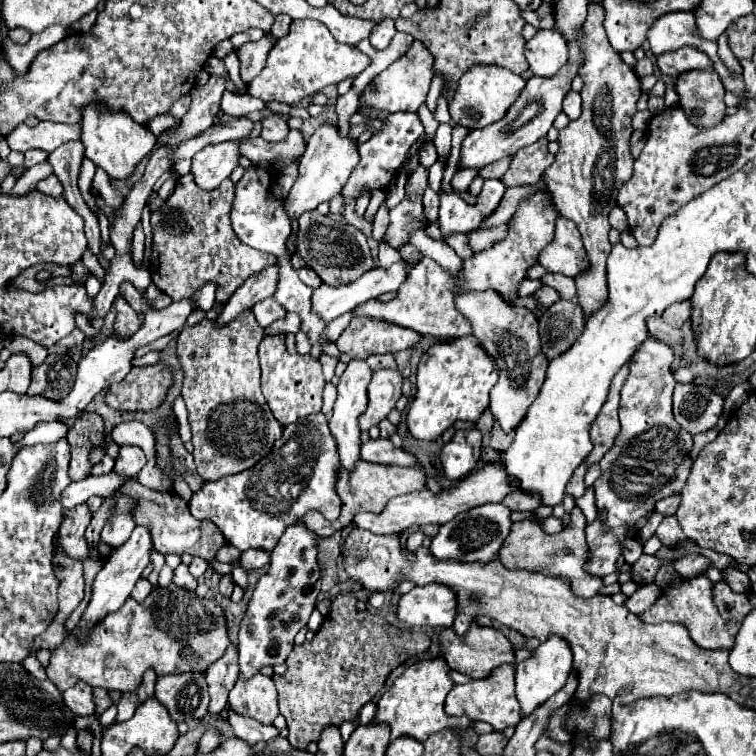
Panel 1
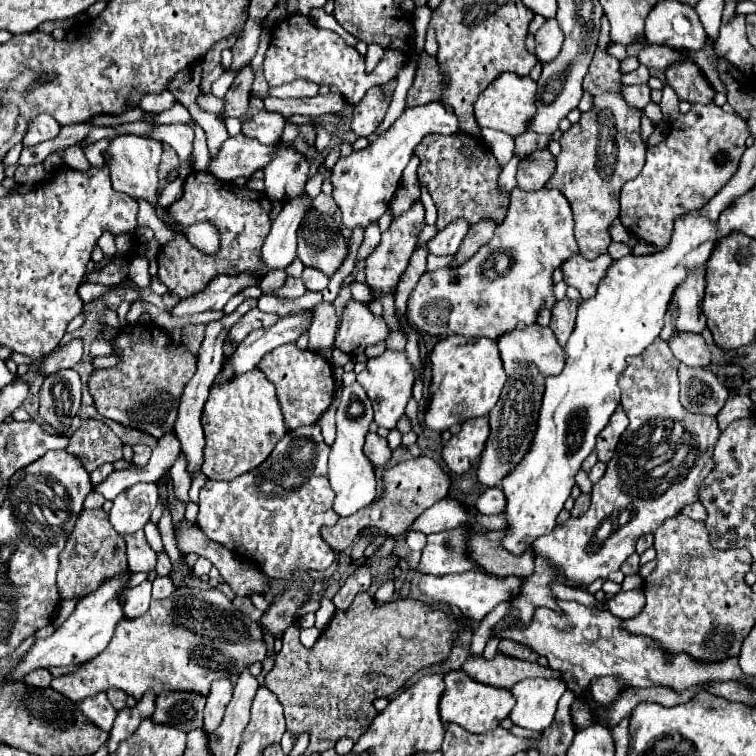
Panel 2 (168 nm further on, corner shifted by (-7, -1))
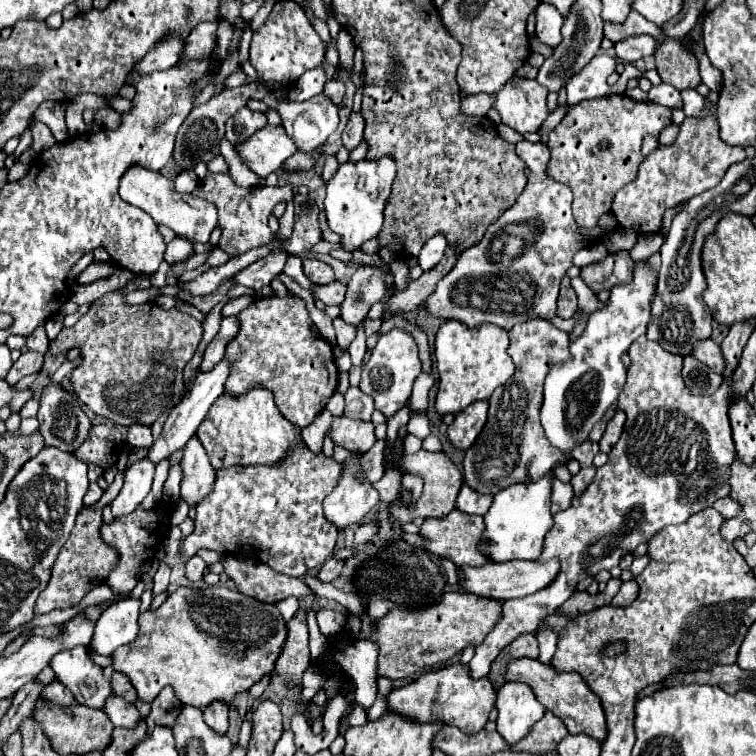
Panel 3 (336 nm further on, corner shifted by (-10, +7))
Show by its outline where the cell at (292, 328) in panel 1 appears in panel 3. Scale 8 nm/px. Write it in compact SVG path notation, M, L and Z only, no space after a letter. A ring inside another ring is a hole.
M223 358L221 362L215 364L213 370L201 372L201 374L197 376L197 380L195 380L191 392L187 392L185 398L183 398L183 402L179 402L179 406L175 406L175 410L169 412L169 416L167 416L167 420L165 420L165 426L163 426L163 430L161 430L161 434L159 434L159 438L155 440L153 448L151 448L149 454L147 454L147 460L151 460L153 464L159 464L161 460L169 458L175 450L185 448L187 440L197 432L199 424L201 424L203 418L207 416L207 410L211 408L211 404L217 400L219 394L223 394L223 384L225 384L225 380L227 380L229 374L231 374L231 366L233 366L231 360Z

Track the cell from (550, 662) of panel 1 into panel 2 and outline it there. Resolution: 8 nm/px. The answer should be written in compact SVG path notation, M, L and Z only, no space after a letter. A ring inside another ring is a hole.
M532 678L526 682L518 682L510 690L510 694L516 700L516 706L512 708L508 718L512 720L512 724L520 728L542 732L552 724L556 704L564 692L564 680Z

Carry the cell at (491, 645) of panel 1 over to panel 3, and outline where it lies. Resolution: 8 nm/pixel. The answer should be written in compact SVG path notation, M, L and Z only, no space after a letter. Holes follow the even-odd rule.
M519 658L519 660L513 660L507 664L505 680L517 680L517 682L525 682L525 684L533 686L539 702L549 712L553 712L557 718L561 718L571 734L587 732L593 738L597 738L599 742L605 740L607 726L605 726L605 714L603 714L601 700L591 692L587 682L583 682L581 674L557 672L551 664L541 664L539 660L531 660L531 658Z

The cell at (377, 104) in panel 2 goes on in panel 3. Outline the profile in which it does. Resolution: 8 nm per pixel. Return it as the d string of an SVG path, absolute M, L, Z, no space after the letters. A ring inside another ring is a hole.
M351 112L349 122L343 130L343 146L353 150L361 140L363 140L363 130L365 130L365 118L361 112Z

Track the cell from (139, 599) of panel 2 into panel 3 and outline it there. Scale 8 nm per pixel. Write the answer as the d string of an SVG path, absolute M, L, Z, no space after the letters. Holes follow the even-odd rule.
M125 598L111 604L99 618L95 628L95 642L91 642L91 650L111 656L111 652L123 644L131 644L137 638L139 626L139 598Z

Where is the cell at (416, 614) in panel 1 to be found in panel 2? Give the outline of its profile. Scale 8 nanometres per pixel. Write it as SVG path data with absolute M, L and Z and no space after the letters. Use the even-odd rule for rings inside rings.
M464 572L464 574L446 574L446 576L430 576L424 574L420 588L424 594L428 594L432 600L436 602L444 602L444 604L454 604L460 608L460 612L466 618L472 618L474 622L480 622L490 610L494 610L498 604L514 600L520 596L520 586L522 586L522 578L518 576L506 576L504 580L498 580L494 576L488 574L476 574L476 572Z

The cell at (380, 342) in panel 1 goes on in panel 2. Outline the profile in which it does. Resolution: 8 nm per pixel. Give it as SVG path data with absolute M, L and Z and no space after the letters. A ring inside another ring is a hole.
M350 300L342 312L334 346L350 356L358 356L366 346L378 344L386 338L388 326L384 318L374 316L366 304Z

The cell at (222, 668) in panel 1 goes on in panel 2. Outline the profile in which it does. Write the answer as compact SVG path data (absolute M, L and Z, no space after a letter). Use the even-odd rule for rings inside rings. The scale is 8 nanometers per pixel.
M226 678L216 680L212 684L212 690L206 698L206 708L204 708L204 730L208 734L212 734L220 726L230 698L232 698L232 682Z

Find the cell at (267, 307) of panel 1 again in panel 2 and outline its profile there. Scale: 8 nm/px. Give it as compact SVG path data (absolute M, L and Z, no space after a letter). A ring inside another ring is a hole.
M258 308L250 310L246 316L240 318L240 322L236 322L236 326L232 326L232 330L228 332L228 338L224 342L224 356L228 358L234 348L252 332L252 330L258 330L258 328L266 328L266 326L272 326L276 324L278 316L276 314L266 314Z

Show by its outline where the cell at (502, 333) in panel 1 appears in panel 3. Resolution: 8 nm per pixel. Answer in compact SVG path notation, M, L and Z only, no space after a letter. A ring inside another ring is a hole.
M529 320L529 322L517 324L515 328L511 328L509 340L511 340L511 344L507 348L507 354L515 362L515 374L499 390L495 390L495 394L489 398L487 424L481 430L475 444L465 452L465 458L463 458L465 484L471 486L477 492L483 492L483 494L497 494L505 486L515 484L515 482L525 480L525 478L531 478L531 480L541 478L543 474L551 472L551 468L557 462L563 460L563 454L559 454L559 450L555 450L547 442L547 436L545 436L545 432L541 428L541 422L539 422L539 408L541 408L541 402L543 402L543 380L545 380L549 368L553 364L559 364L559 362L565 362L567 358L571 358L571 354L569 354L569 334L555 328L549 320Z

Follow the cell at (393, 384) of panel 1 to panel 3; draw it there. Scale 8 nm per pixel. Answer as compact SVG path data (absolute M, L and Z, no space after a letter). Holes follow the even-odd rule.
M393 328L391 332L379 336L379 342L371 352L369 362L363 366L359 388L365 394L373 396L375 408L379 412L383 412L385 418L391 418L411 396L413 382L419 374L421 374L421 360L419 360L419 354L417 354L415 340L407 332Z

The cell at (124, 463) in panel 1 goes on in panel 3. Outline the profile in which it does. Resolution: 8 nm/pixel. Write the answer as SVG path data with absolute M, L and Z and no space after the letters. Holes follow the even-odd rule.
M131 426L131 428L129 428L127 442L129 442L133 448L151 448L151 446L153 446L151 428L147 428L147 426Z

